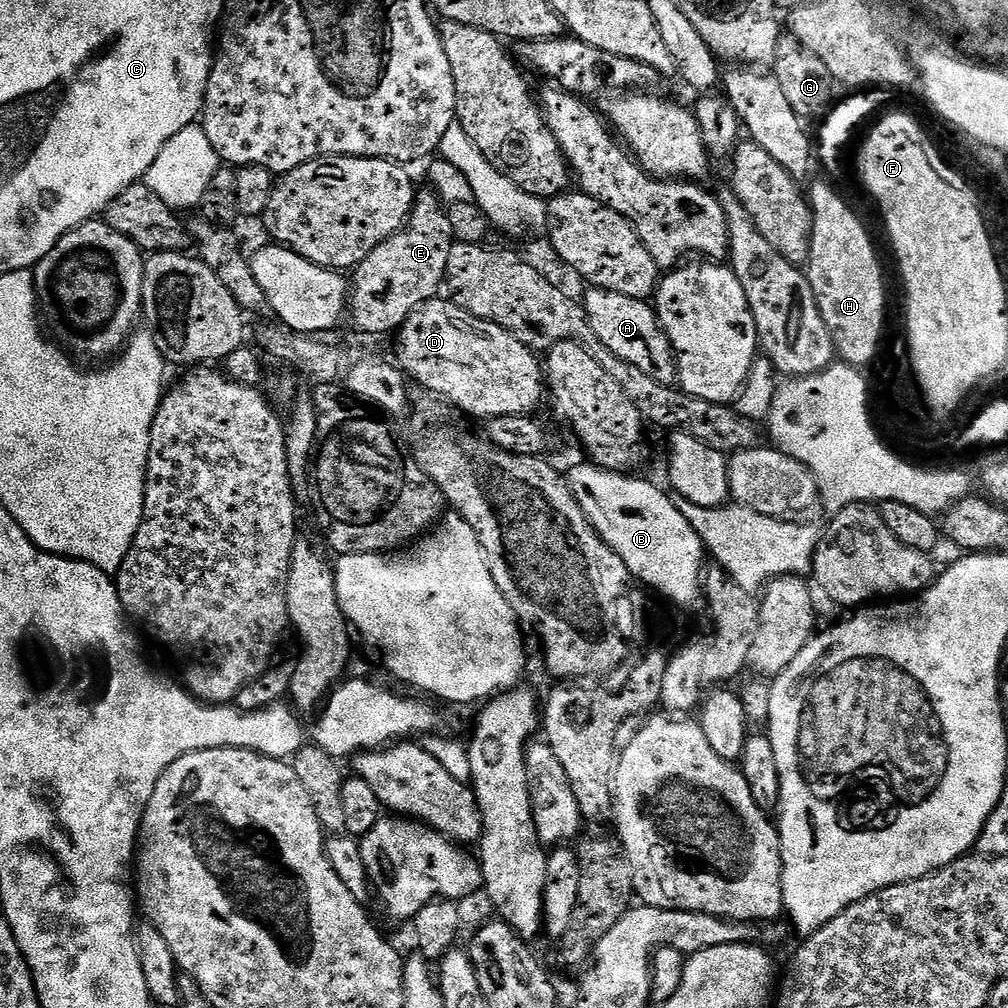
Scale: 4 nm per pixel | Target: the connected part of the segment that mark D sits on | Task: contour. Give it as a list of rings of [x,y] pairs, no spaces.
[[[451,299],[427,300],[421,308],[416,308],[410,318],[395,333],[396,357],[394,363],[409,381],[417,380],[425,393],[436,398],[449,400],[456,408],[461,408],[468,416],[481,416],[484,422],[499,416],[523,416],[535,413],[535,408],[546,400],[546,376],[542,364],[536,361],[537,353],[518,342],[502,326],[486,322]]]

